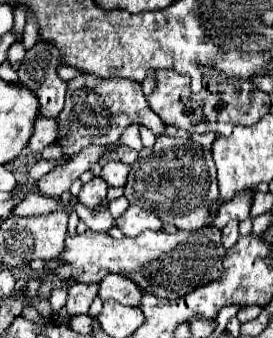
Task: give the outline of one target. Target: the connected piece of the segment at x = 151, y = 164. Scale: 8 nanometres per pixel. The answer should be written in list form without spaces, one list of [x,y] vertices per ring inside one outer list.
[[[161,135],[151,149],[141,149],[125,185],[125,197],[131,205],[139,205],[159,215],[163,223],[173,223],[181,231],[197,231],[209,217],[209,207],[217,199],[217,179],[211,151],[191,139],[175,139]]]

